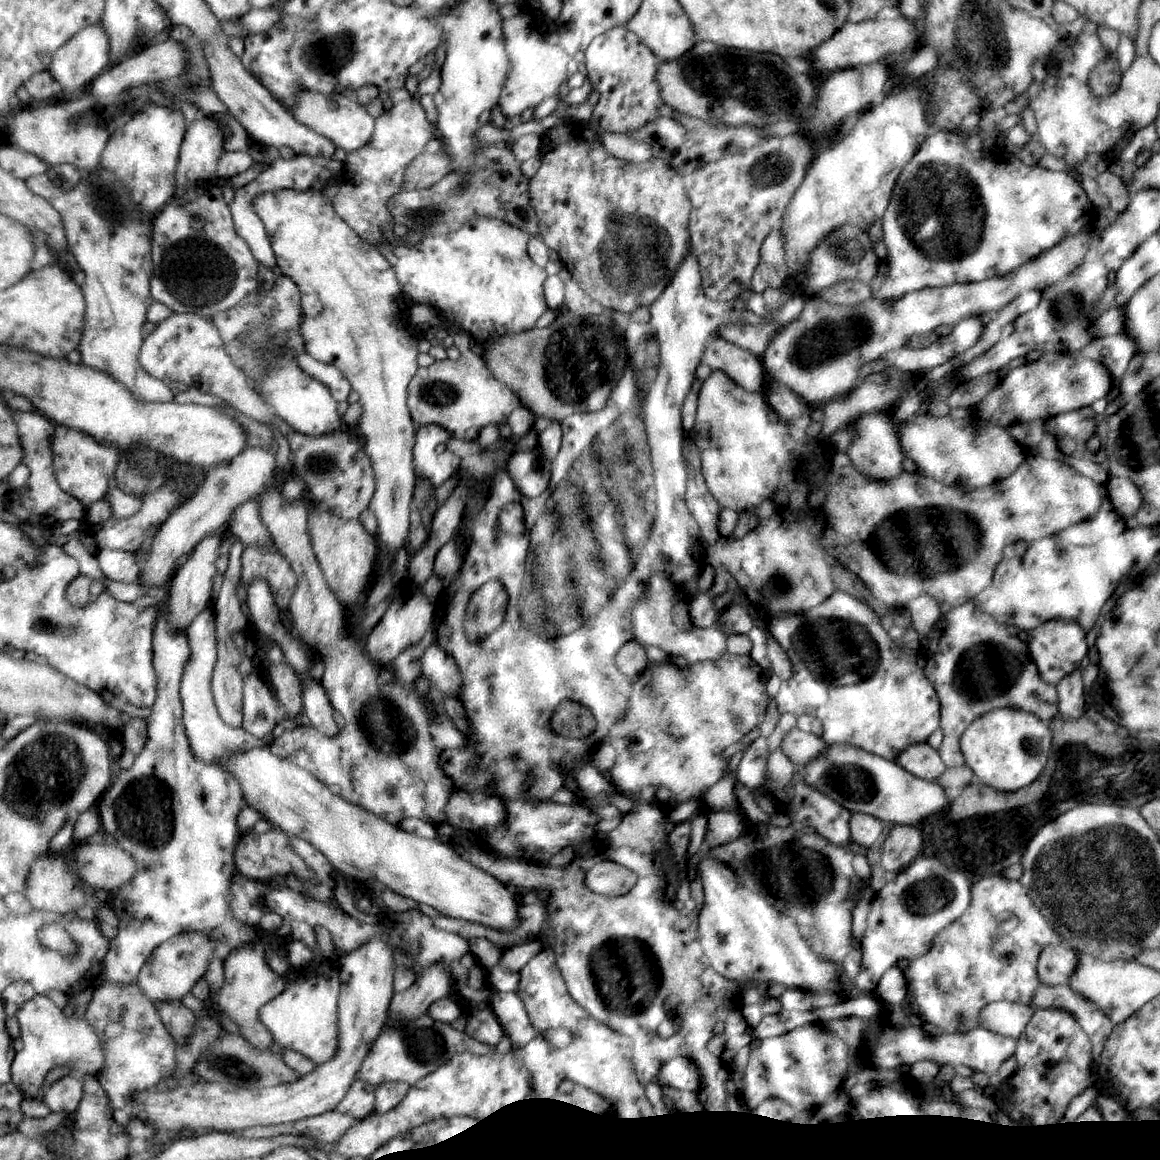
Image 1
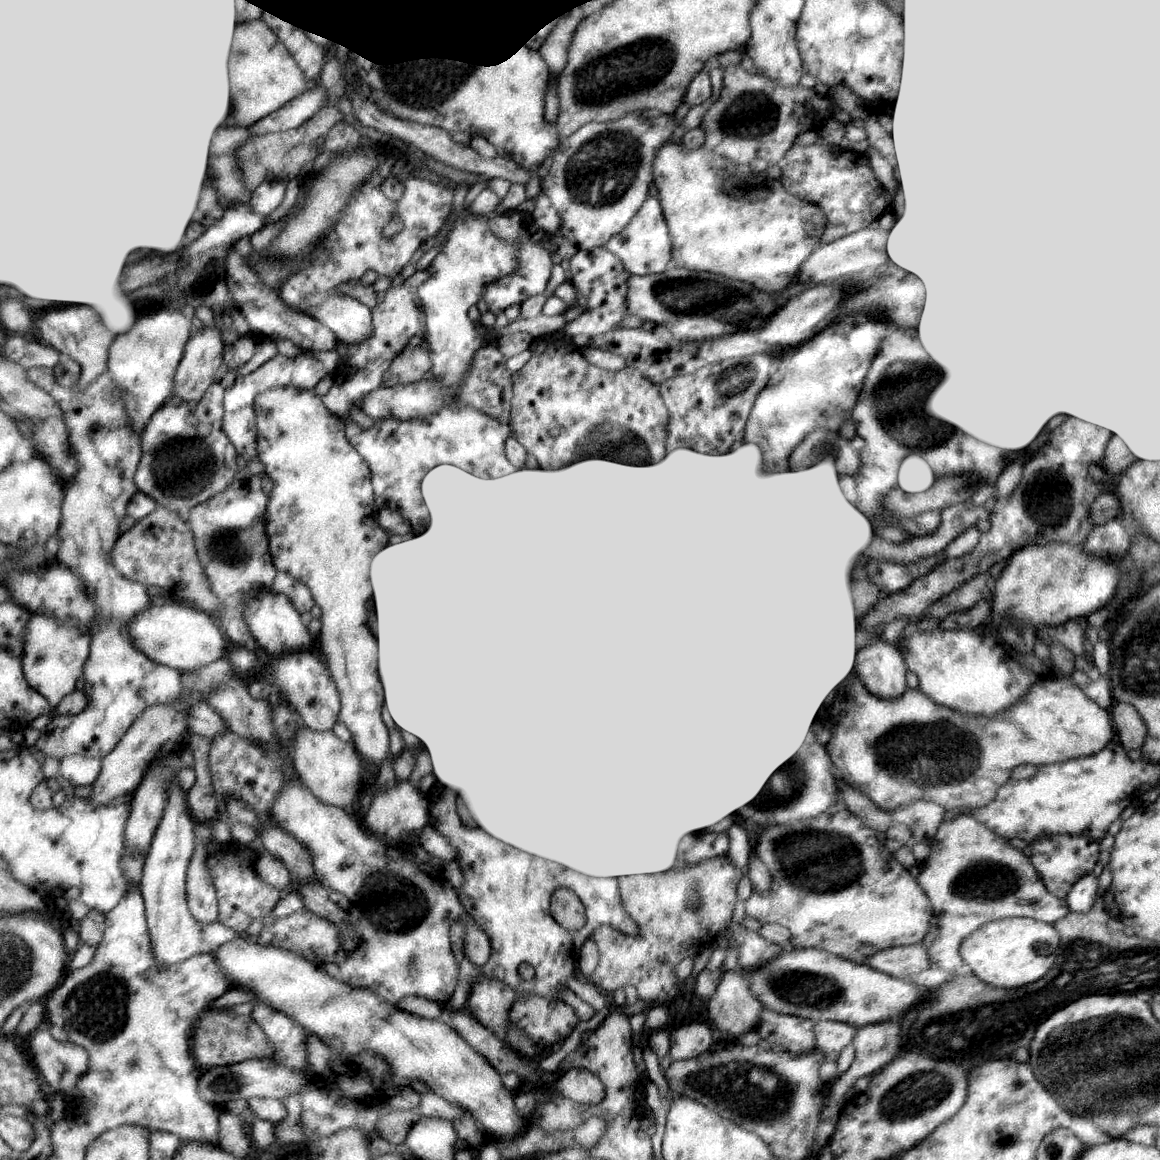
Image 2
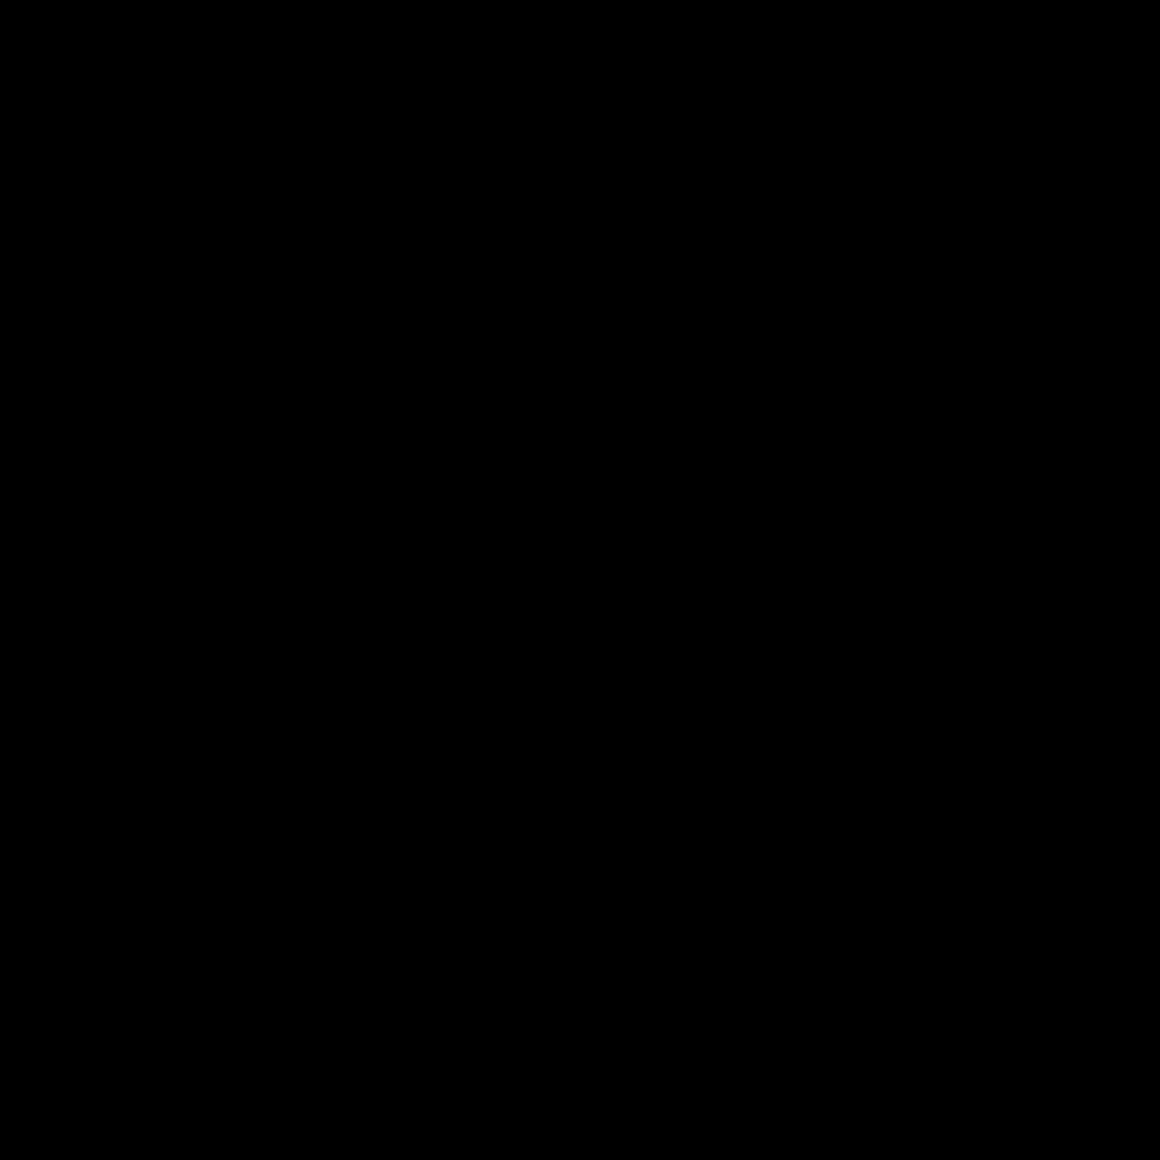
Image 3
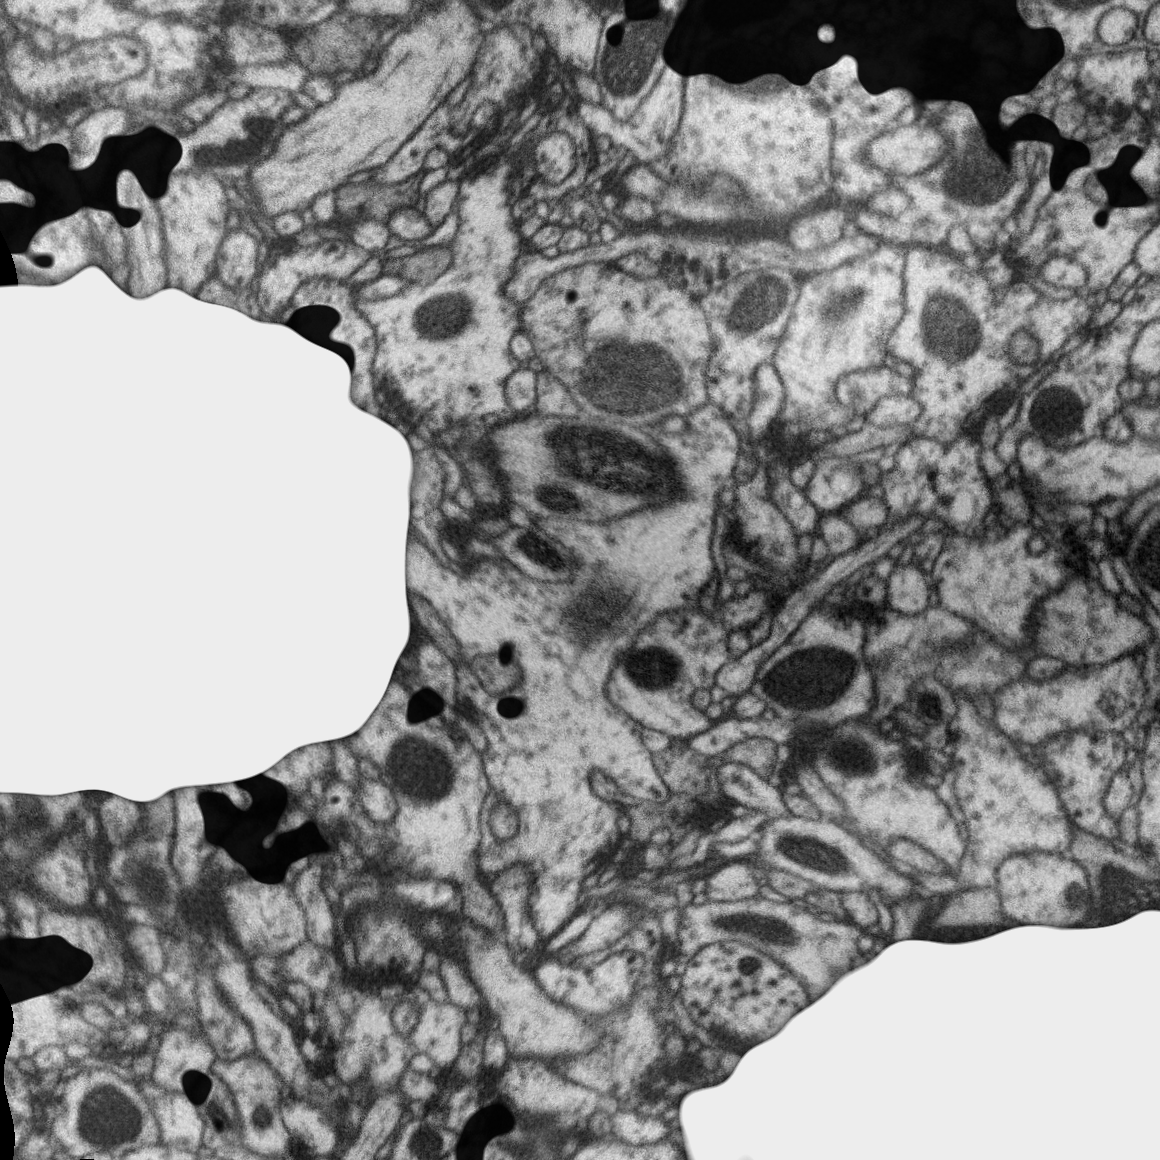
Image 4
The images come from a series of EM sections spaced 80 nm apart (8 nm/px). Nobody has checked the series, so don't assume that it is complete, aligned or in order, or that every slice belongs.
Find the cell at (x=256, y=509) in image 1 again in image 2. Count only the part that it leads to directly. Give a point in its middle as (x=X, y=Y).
(x=123, y=684)

